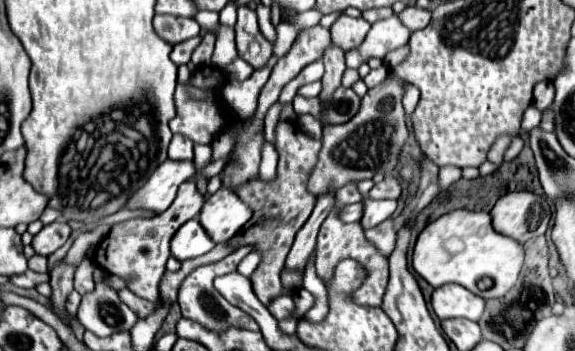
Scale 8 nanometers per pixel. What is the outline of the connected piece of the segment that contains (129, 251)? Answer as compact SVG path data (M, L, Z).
M187 180L179 186L177 198L173 200L173 204L163 212L157 214L153 218L131 218L127 222L115 224L109 232L109 236L105 236L93 254L93 260L97 266L101 266L105 272L115 274L123 280L127 280L127 288L131 292L135 292L137 296L149 300L149 302L159 302L161 294L159 294L159 284L161 278L165 274L165 264L171 256L169 252L169 242L173 238L173 234L191 218L195 218L203 206L205 198L197 192L195 182Z

